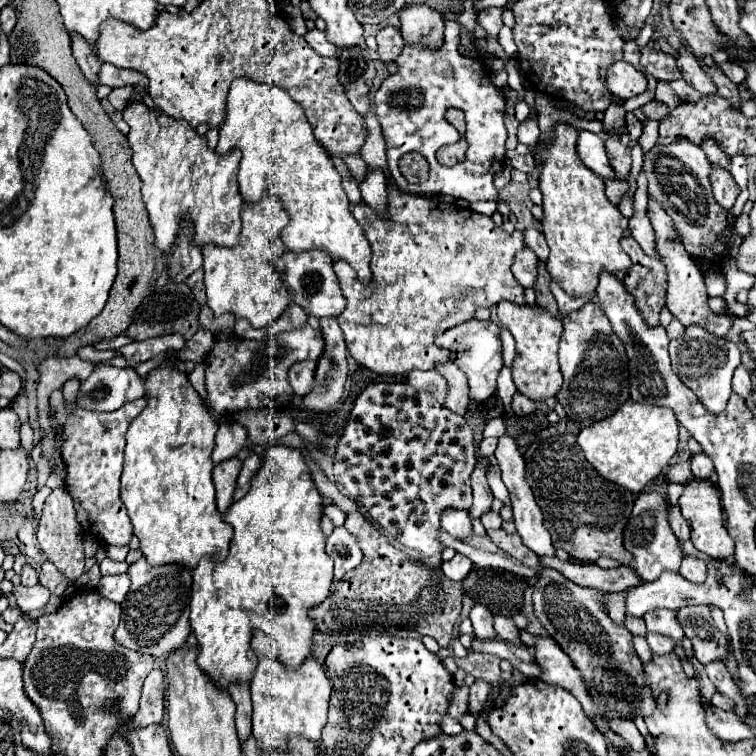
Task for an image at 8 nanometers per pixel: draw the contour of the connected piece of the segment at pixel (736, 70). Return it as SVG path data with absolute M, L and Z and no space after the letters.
M728 61L728 63L722 63L722 65L718 65L718 67L720 67L722 73L724 73L728 79L732 79L736 85L740 85L740 83L746 79L746 71L744 71L742 65L738 65L736 61Z

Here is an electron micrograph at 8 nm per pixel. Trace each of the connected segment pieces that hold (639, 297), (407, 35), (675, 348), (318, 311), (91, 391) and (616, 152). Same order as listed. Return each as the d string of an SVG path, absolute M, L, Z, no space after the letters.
M640 257L632 259L632 267L626 272L624 285L634 297L636 309L644 317L648 327L660 323L660 311L666 307L666 287L668 287L665 266L660 261Z
M410 5L400 11L400 33L406 43L440 49L440 43L444 43L444 17L428 5Z
M686 327L684 337L670 343L670 359L674 373L690 391L694 391L694 395L710 413L720 413L726 407L732 395L732 375L740 365L740 351L734 343L728 339L718 339L702 327Z
M308 251L308 253L284 253L284 257L278 259L278 271L290 291L290 297L296 305L300 305L308 315L322 317L338 317L346 307L346 297L340 291L336 273L332 269L332 257L328 257L326 251Z
M96 365L94 373L82 381L78 403L86 409L96 411L116 411L128 401L144 397L146 377L138 375L130 367L112 367L112 365Z
M608 139L606 141L606 151L608 151L610 165L612 165L614 173L616 173L616 179L618 181L626 181L628 179L628 173L630 173L630 167L632 167L630 147L628 145L622 145L616 139Z

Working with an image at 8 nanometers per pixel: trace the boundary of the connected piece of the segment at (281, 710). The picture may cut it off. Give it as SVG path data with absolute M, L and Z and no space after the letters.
M254 631L252 637L252 649L258 655L260 663L254 673L254 679L250 683L252 691L252 735L256 739L256 745L263 751L288 751L288 739L290 735L304 737L308 741L318 741L320 731L326 725L328 715L328 701L330 701L330 679L326 677L322 665L308 657L304 665L298 671L286 671L282 663L276 659L276 643L272 637Z

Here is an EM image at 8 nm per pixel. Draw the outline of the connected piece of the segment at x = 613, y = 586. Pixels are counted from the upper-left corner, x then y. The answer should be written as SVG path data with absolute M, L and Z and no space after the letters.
M546 557L542 559L544 567L552 567L556 571L560 571L566 579L584 585L584 587L592 587L592 589L608 589L608 591L624 591L636 585L642 585L644 581L634 573L632 567L616 567L616 569L602 569L598 565L580 565L580 563L572 563L572 561L560 561L558 557Z

